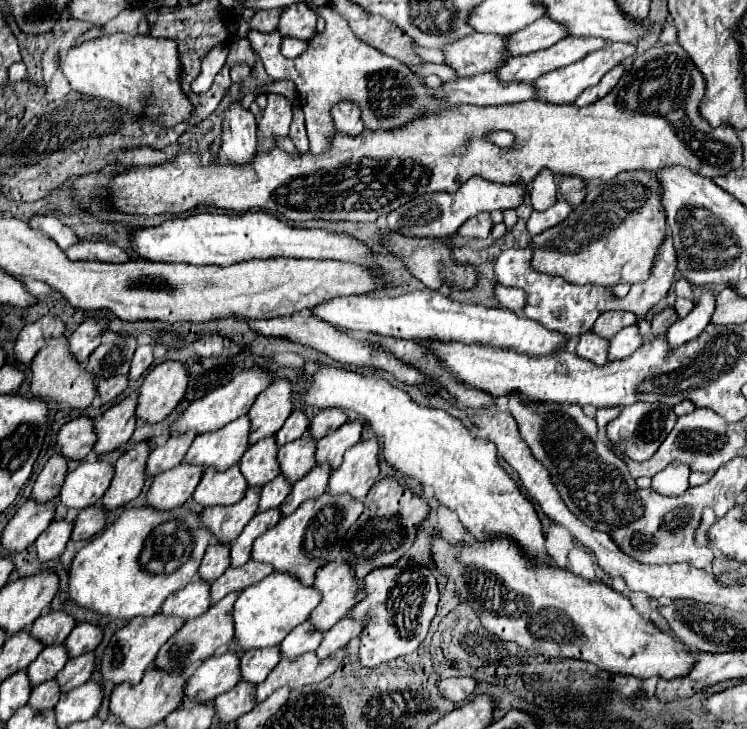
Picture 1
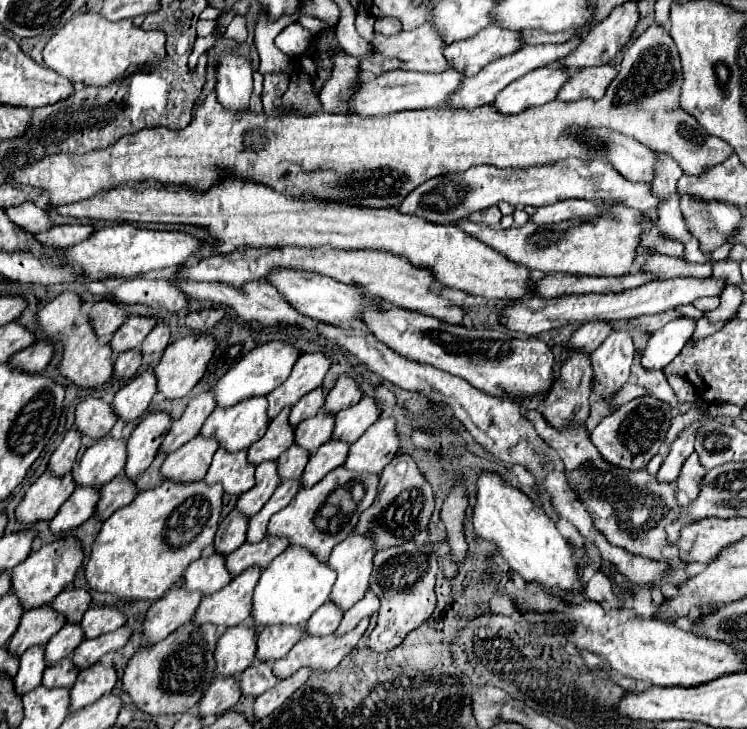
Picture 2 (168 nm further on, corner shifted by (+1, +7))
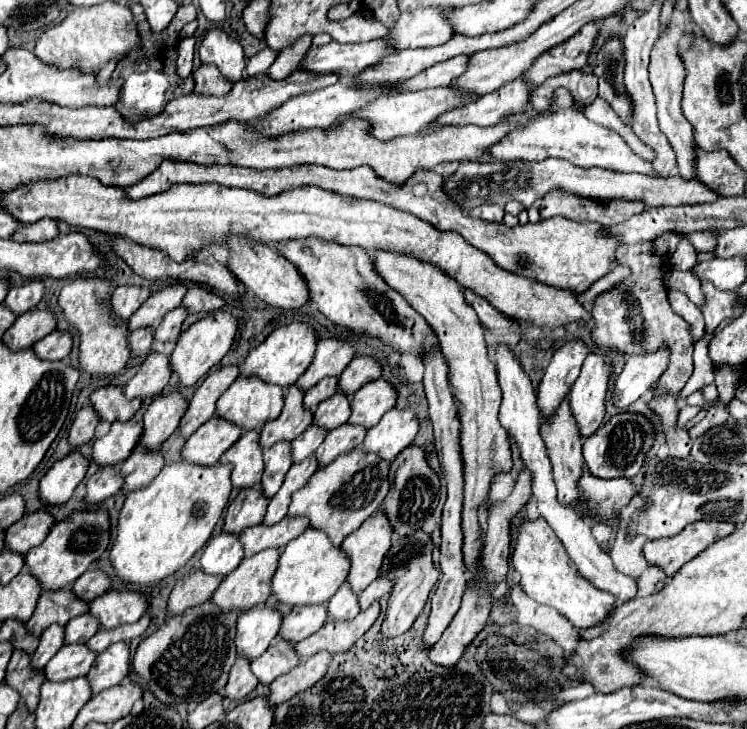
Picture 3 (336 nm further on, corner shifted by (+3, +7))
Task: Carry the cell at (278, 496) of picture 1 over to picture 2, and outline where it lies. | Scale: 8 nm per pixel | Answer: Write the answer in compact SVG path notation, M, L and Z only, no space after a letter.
M293 444L291 448L287 448L287 452L283 452L283 456L279 456L277 466L279 466L279 476L281 480L295 480L303 474L303 468L309 460L309 452L299 448L297 444Z

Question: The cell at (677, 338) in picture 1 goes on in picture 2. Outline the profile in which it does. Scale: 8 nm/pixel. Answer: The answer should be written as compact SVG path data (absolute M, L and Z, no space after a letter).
M679 318L653 332L647 346L643 348L641 366L645 370L663 370L683 350L693 330L695 330L695 320Z

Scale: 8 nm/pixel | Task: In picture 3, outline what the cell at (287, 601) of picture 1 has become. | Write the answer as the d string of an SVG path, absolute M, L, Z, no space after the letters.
M307 528L297 540L291 540L279 556L279 566L271 578L271 594L279 604L295 606L315 606L325 604L329 596L337 592L337 588L345 582L349 572L349 558L329 544L323 532L313 532Z

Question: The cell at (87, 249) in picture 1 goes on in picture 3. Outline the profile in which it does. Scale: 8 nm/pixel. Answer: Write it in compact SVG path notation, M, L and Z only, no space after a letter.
M45 218L45 220L39 220L35 224L27 224L21 230L17 230L13 234L13 240L21 240L21 242L45 242L45 240L53 240L57 236L59 236L57 220Z

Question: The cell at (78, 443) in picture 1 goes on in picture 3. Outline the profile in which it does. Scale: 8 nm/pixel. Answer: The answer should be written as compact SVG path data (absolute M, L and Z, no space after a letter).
M103 386L89 400L101 422L127 422L141 406L141 400L127 400L119 386Z

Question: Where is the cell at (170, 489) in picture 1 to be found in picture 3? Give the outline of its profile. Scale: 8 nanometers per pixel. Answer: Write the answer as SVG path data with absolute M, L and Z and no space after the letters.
M213 416L187 438L181 448L181 460L199 466L213 466L239 436L241 432L237 432L233 424L225 424L225 420L217 420L217 416Z

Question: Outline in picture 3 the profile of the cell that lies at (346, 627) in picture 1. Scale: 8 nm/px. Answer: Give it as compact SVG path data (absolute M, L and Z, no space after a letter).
M377 578L375 582L371 582L371 584L359 594L359 608L361 608L361 612L367 610L375 600L387 596L387 594L389 594L389 588L391 588L389 580L381 580L381 578Z

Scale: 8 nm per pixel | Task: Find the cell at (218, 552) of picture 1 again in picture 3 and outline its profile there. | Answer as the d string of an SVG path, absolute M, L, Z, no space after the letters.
M259 488L241 490L227 508L223 532L239 536L245 528L261 524L265 508L267 508L267 498L261 494Z

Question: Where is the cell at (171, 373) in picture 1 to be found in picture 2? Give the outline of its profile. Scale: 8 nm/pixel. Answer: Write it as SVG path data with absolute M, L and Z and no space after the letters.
M187 334L181 340L171 342L163 352L159 366L155 368L159 392L163 392L165 398L183 398L185 394L189 394L191 388L203 378L215 348L217 348L217 342L211 334Z

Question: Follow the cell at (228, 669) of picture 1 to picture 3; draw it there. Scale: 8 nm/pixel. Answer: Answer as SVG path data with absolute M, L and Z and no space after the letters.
M267 606L243 612L237 620L237 636L235 636L237 656L247 660L255 660L257 656L261 656L275 640L281 620L283 616Z

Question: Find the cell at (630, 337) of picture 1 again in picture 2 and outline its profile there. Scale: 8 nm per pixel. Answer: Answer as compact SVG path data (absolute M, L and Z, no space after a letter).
M615 330L591 354L593 394L597 398L611 398L629 380L633 350L631 334L627 330Z

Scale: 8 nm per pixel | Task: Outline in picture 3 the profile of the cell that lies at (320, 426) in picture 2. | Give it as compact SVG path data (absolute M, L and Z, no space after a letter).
M337 392L329 400L321 402L313 410L313 426L321 426L327 432L345 424L349 418L349 396Z

